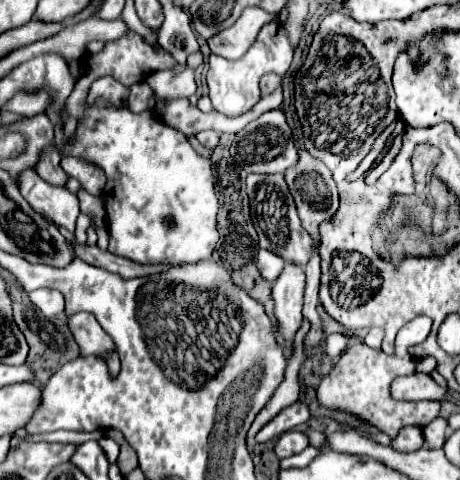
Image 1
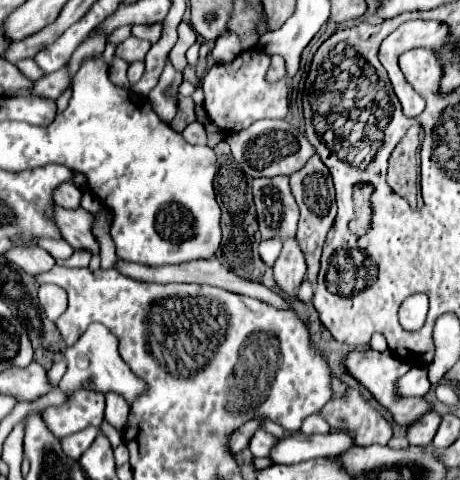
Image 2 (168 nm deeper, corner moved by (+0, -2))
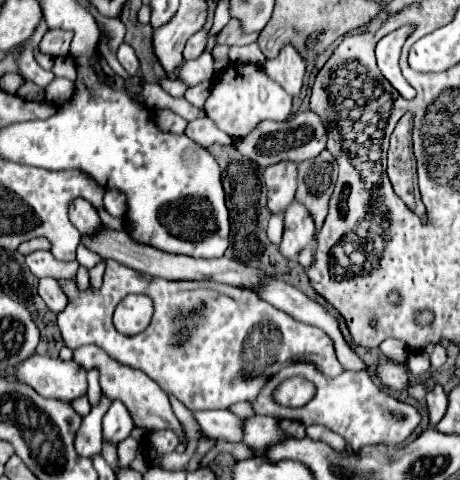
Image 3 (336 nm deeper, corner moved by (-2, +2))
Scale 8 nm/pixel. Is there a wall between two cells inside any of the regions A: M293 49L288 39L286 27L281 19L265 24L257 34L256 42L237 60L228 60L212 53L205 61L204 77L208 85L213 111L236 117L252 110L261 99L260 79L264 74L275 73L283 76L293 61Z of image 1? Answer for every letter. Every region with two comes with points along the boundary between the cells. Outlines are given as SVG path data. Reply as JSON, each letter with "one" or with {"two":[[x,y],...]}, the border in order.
{"A":"one"}

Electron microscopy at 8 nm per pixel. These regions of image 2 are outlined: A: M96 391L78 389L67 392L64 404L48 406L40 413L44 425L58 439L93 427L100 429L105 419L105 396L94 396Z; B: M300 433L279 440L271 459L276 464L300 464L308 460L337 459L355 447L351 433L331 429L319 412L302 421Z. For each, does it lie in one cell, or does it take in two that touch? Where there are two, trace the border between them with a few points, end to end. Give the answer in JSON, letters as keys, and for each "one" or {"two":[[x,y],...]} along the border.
{"A":"one","B":{"two":[[330,428],[327,432],[321,433],[306,434],[300,432]]}}

